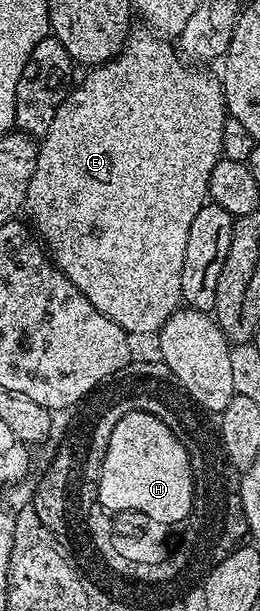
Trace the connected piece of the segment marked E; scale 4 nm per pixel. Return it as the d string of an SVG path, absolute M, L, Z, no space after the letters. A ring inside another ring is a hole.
M151 30L143 31L133 31L124 43L122 51L113 60L93 67L89 71L92 73L81 84L79 81L68 93L62 106L58 106L58 114L54 114L50 130L39 141L40 153L36 159L34 178L30 178L23 207L26 216L28 212L27 219L31 227L46 245L46 252L52 263L62 270L62 274L66 274L66 278L70 278L70 282L74 282L74 286L78 286L78 290L82 290L82 294L86 294L86 298L90 298L90 302L99 312L108 316L118 326L122 326L125 332L133 337L144 336L147 332L159 333L160 327L181 307L182 262L186 258L186 237L190 234L190 222L194 222L198 210L202 210L208 200L210 174L222 158L222 134L224 124L230 118L228 107L224 105L221 81L217 77L215 80L214 77L199 72L196 69L199 67L185 63L181 53L173 45L172 49L167 39L157 36Z

